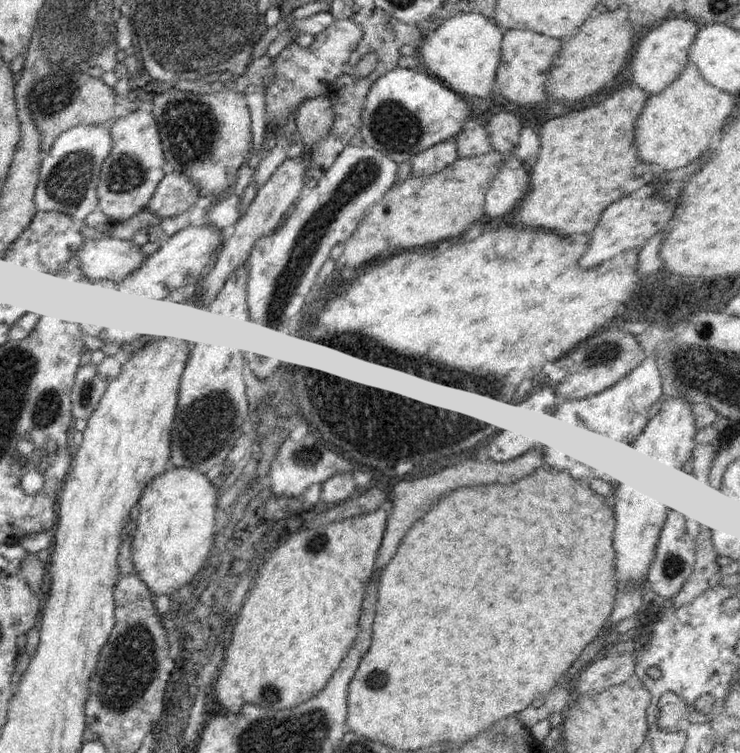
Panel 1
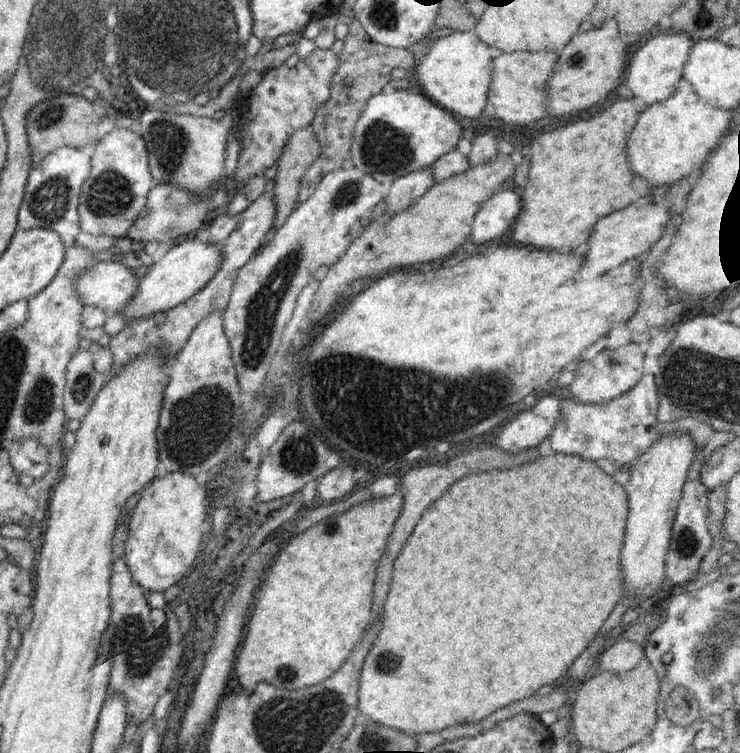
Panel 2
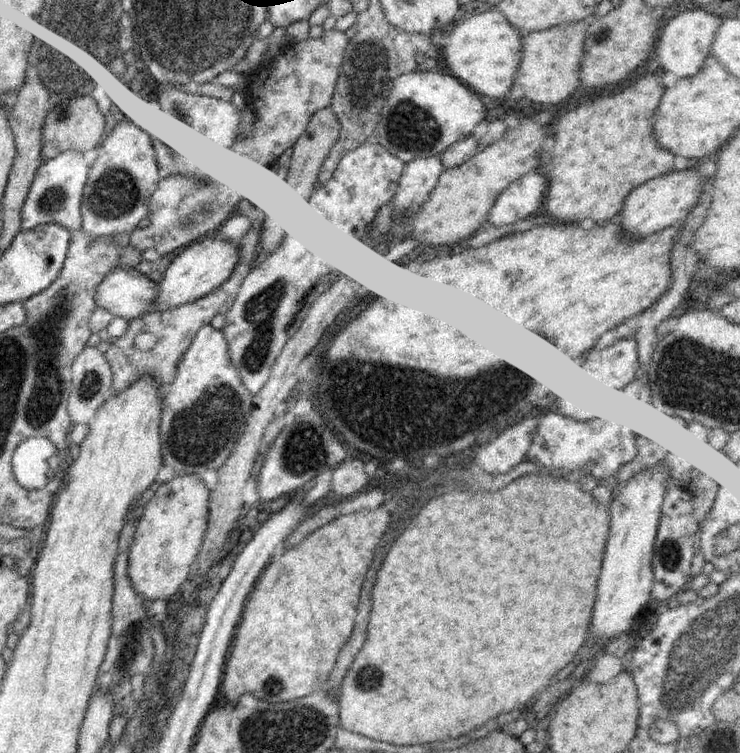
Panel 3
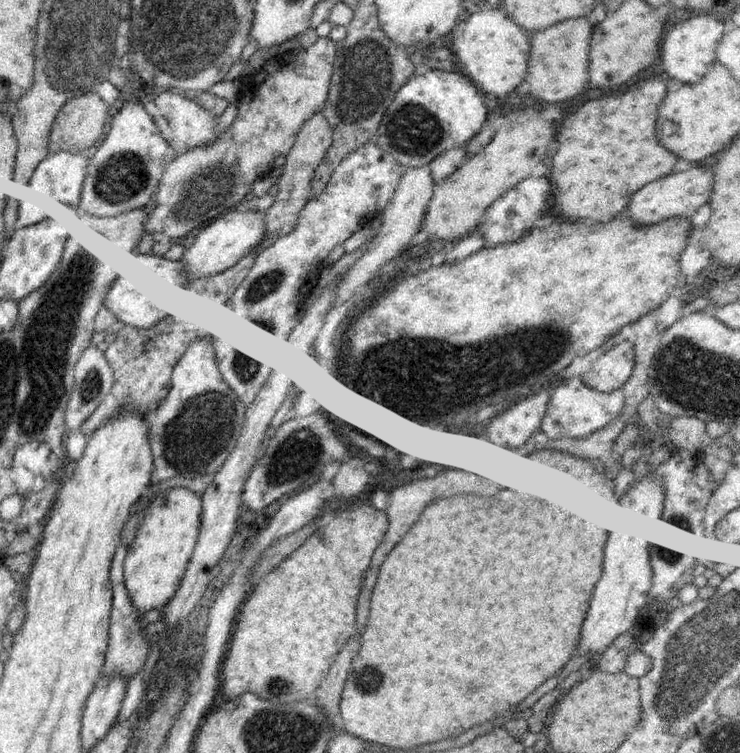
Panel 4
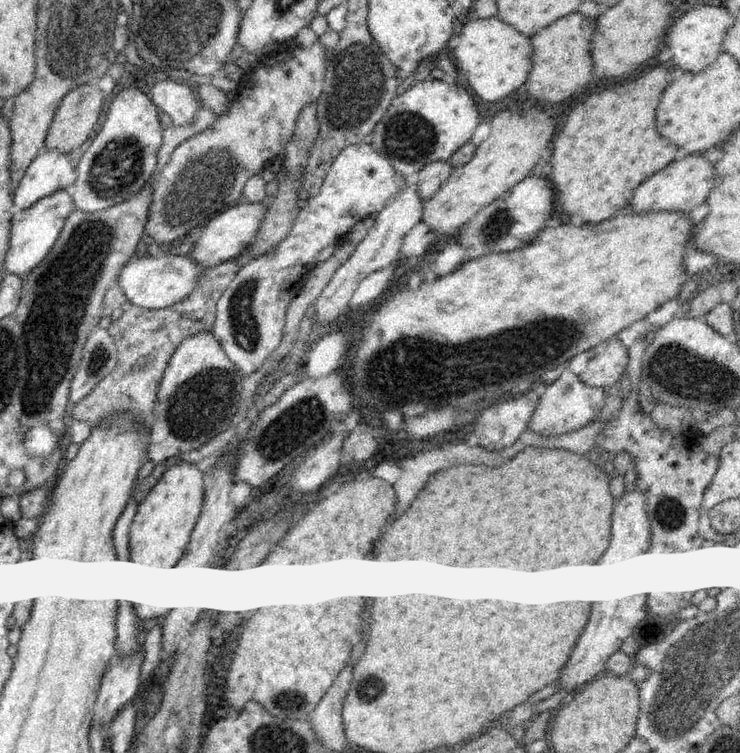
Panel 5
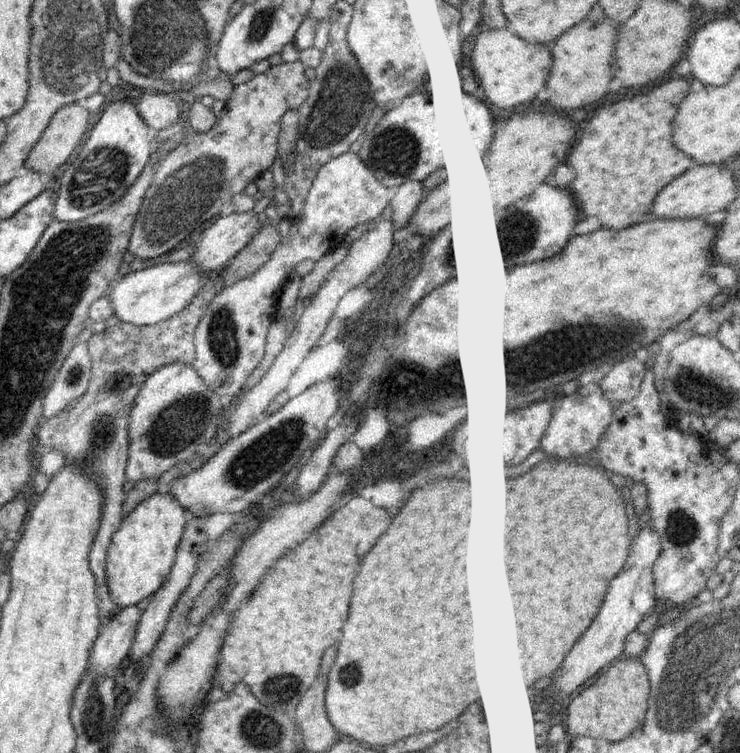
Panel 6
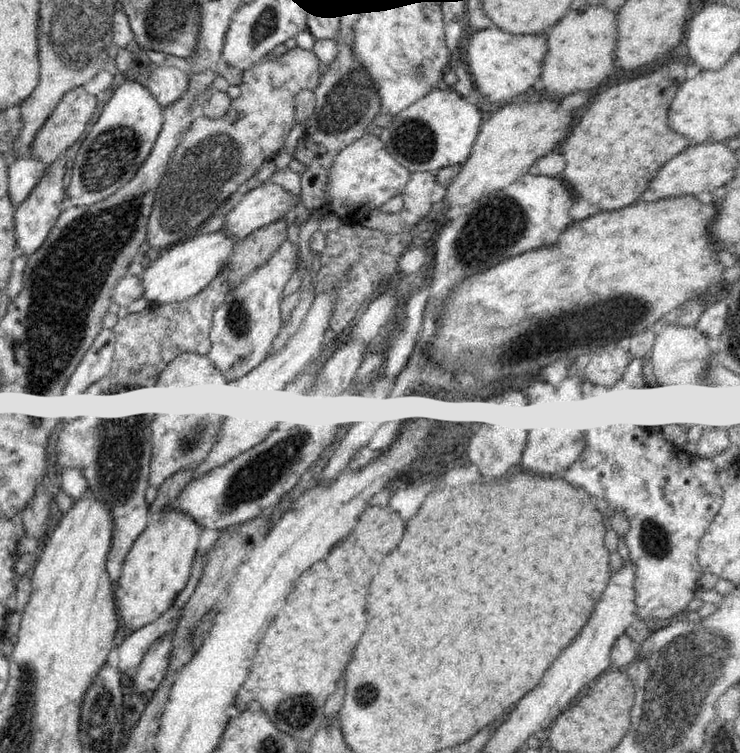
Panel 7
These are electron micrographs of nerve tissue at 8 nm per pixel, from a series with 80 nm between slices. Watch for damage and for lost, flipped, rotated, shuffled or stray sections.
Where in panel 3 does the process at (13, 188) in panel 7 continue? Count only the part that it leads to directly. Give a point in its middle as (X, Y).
(55, 196)

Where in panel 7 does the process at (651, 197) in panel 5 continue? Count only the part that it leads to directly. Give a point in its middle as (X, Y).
(704, 167)

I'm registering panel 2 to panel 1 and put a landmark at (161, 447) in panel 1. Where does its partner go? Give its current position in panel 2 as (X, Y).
(154, 443)

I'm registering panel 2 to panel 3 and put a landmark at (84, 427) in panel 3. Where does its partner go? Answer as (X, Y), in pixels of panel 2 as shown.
(78, 427)

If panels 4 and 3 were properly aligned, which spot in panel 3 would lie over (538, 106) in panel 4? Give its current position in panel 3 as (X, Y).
(540, 106)

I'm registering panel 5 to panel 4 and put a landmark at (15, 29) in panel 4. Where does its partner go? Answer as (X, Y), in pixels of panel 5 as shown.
(14, 16)

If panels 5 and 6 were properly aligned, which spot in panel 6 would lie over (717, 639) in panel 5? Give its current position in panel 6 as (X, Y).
(732, 623)

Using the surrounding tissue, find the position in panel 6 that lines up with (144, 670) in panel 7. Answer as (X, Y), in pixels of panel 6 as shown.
(129, 651)

